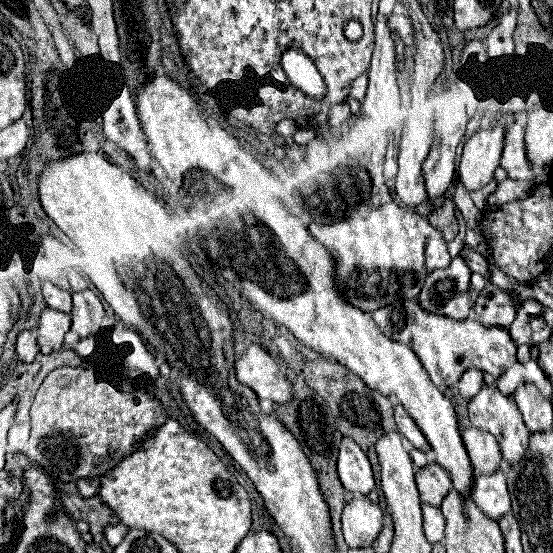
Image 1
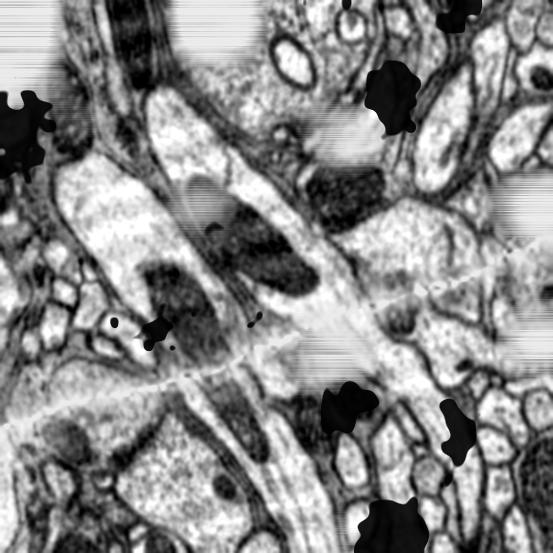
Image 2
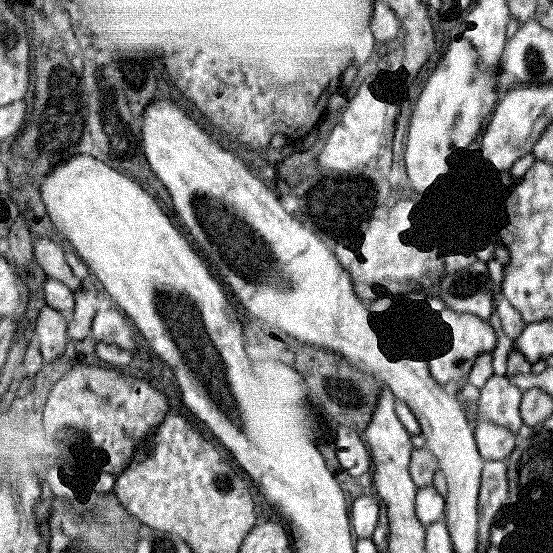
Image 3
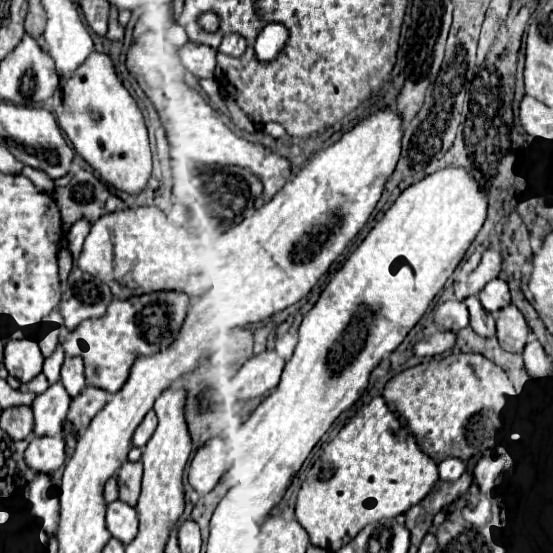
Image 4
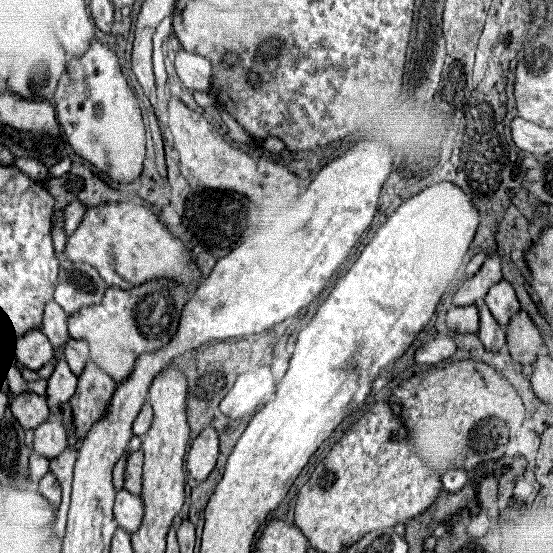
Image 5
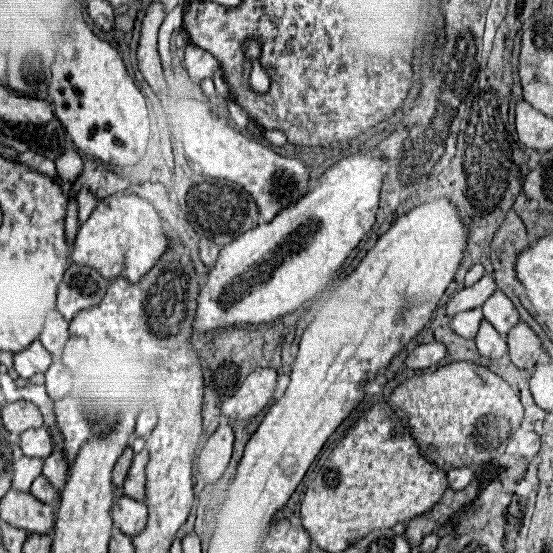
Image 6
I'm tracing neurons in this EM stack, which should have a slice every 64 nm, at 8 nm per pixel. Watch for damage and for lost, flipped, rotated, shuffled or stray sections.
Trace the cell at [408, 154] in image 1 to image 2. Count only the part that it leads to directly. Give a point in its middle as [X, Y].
[443, 136]

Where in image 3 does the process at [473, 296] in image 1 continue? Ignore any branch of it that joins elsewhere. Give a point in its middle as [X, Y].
[494, 267]

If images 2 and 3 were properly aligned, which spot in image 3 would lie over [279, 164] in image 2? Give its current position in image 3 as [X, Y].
[278, 170]

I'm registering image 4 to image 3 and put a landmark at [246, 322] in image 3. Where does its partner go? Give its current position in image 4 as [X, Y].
[300, 311]

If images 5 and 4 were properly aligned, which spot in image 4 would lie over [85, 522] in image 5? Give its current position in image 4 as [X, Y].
[78, 532]

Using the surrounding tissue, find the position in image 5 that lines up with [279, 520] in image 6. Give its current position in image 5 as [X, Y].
[273, 517]

